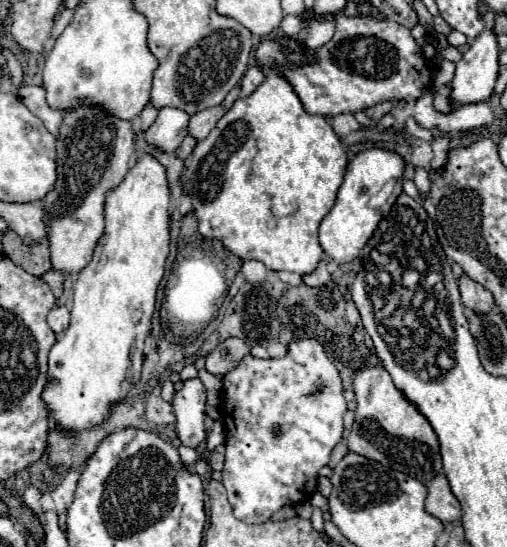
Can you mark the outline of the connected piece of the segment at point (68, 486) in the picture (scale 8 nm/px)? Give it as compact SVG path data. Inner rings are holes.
M72 468L70 472L66 472L64 476L60 476L58 484L54 486L54 490L50 492L52 502L54 502L54 510L58 512L58 520L60 520L60 528L66 530L66 508L72 504L72 494L76 490L76 482L80 478L80 468Z

